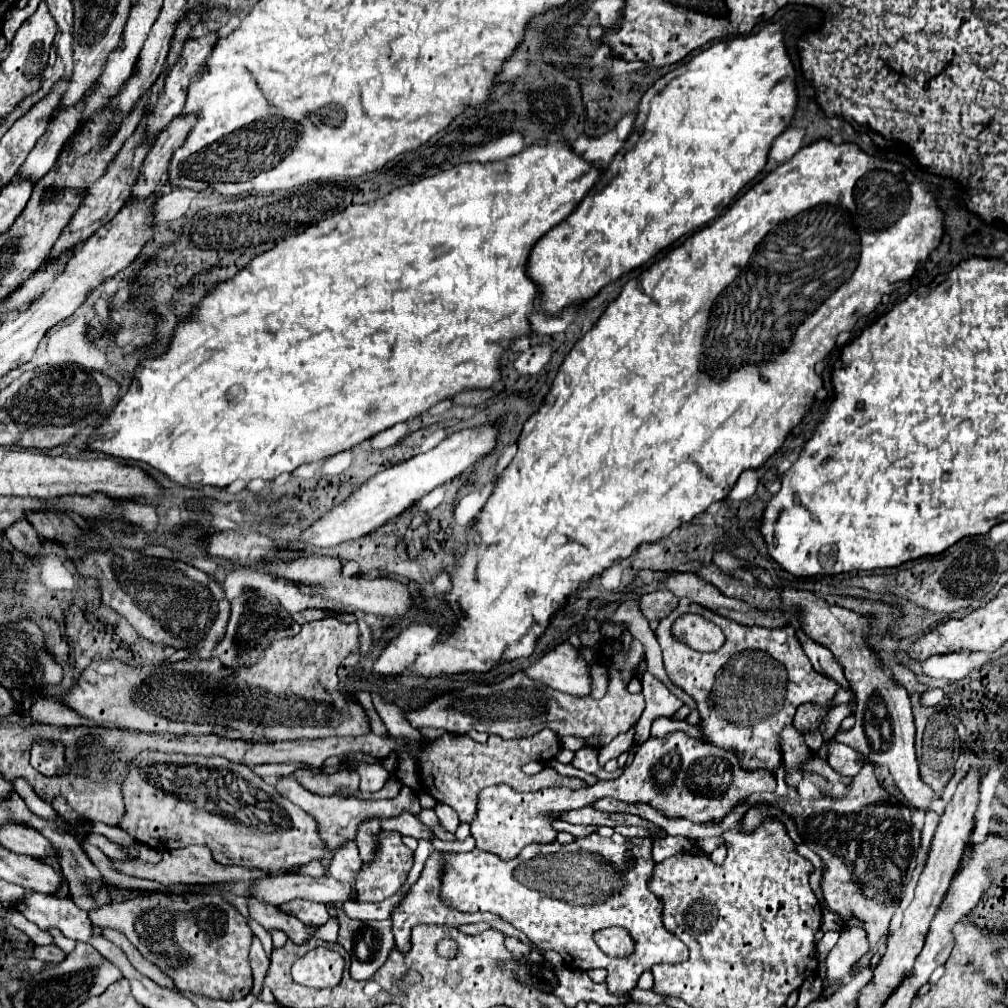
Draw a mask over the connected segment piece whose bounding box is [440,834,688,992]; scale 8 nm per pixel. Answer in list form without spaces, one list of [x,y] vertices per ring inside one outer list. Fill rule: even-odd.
[[[592,834],[588,838],[578,838],[574,840],[572,844],[560,844],[560,842],[550,842],[550,844],[530,844],[526,848],[520,850],[520,854],[512,860],[502,860],[490,852],[482,852],[478,848],[474,848],[472,852],[440,852],[442,854],[442,884],[440,884],[440,900],[444,902],[444,906],[448,908],[454,908],[458,912],[492,912],[492,914],[498,914],[502,916],[504,920],[508,920],[514,928],[522,930],[528,940],[540,948],[540,950],[554,950],[558,952],[560,956],[568,956],[564,958],[566,966],[568,968],[574,968],[574,970],[592,970],[592,968],[604,968],[608,972],[606,976],[606,986],[610,992],[628,992],[636,986],[638,982],[638,976],[644,972],[644,970],[650,970],[652,964],[658,964],[658,962],[684,962],[688,958],[688,948],[674,936],[670,934],[664,926],[662,926],[662,916],[660,916],[660,908],[662,904],[658,904],[658,898],[654,898],[654,894],[650,894],[648,890],[648,880],[650,880],[650,874],[652,874],[652,868],[654,868],[654,862],[652,862],[652,856],[650,856],[650,850],[652,850],[652,840],[648,838],[634,838],[634,840],[628,840],[628,838],[622,838],[620,834],[614,834],[612,838],[602,838],[598,834]],[[610,926],[620,926],[620,928],[626,928],[629,931],[632,940],[634,940],[634,950],[629,958],[614,959],[610,956],[606,956],[594,942],[594,930],[604,930],[604,928],[610,928]]]

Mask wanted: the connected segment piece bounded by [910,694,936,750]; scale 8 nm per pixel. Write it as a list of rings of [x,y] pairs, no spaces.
[[[912,694],[912,710],[914,710],[914,720],[916,720],[916,748],[922,750],[922,732],[924,732],[924,726],[928,724],[928,718],[936,712],[936,708],[924,708],[920,706],[918,702],[920,694]]]

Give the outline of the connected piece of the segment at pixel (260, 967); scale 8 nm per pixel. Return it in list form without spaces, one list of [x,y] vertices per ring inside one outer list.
[[[254,938],[252,948],[250,948],[250,964],[252,964],[252,972],[254,972],[254,988],[252,988],[254,996],[260,996],[260,992],[262,992],[264,978],[266,978],[266,972],[268,972],[268,964],[270,964],[268,960],[270,958],[266,956],[260,940]]]

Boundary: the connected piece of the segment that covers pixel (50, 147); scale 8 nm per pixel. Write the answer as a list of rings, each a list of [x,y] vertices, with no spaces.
[[[78,106],[74,110],[66,110],[54,126],[48,126],[46,134],[36,142],[24,164],[20,166],[20,178],[36,184],[42,176],[48,174],[50,166],[54,166],[58,158],[58,150],[62,150],[62,142],[66,142],[66,134],[74,130],[74,122],[78,122]]]

